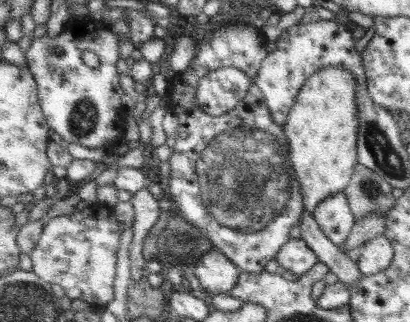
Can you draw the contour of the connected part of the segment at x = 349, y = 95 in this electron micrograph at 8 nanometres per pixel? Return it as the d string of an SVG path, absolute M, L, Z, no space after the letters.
M326 67L316 71L300 88L296 96L295 104L288 113L284 129L284 136L288 140L288 159L299 182L303 205L310 213L316 205L325 198L343 192L348 186L357 164L357 130L360 126L358 111L356 108L356 94L358 83L356 77L346 68Z

